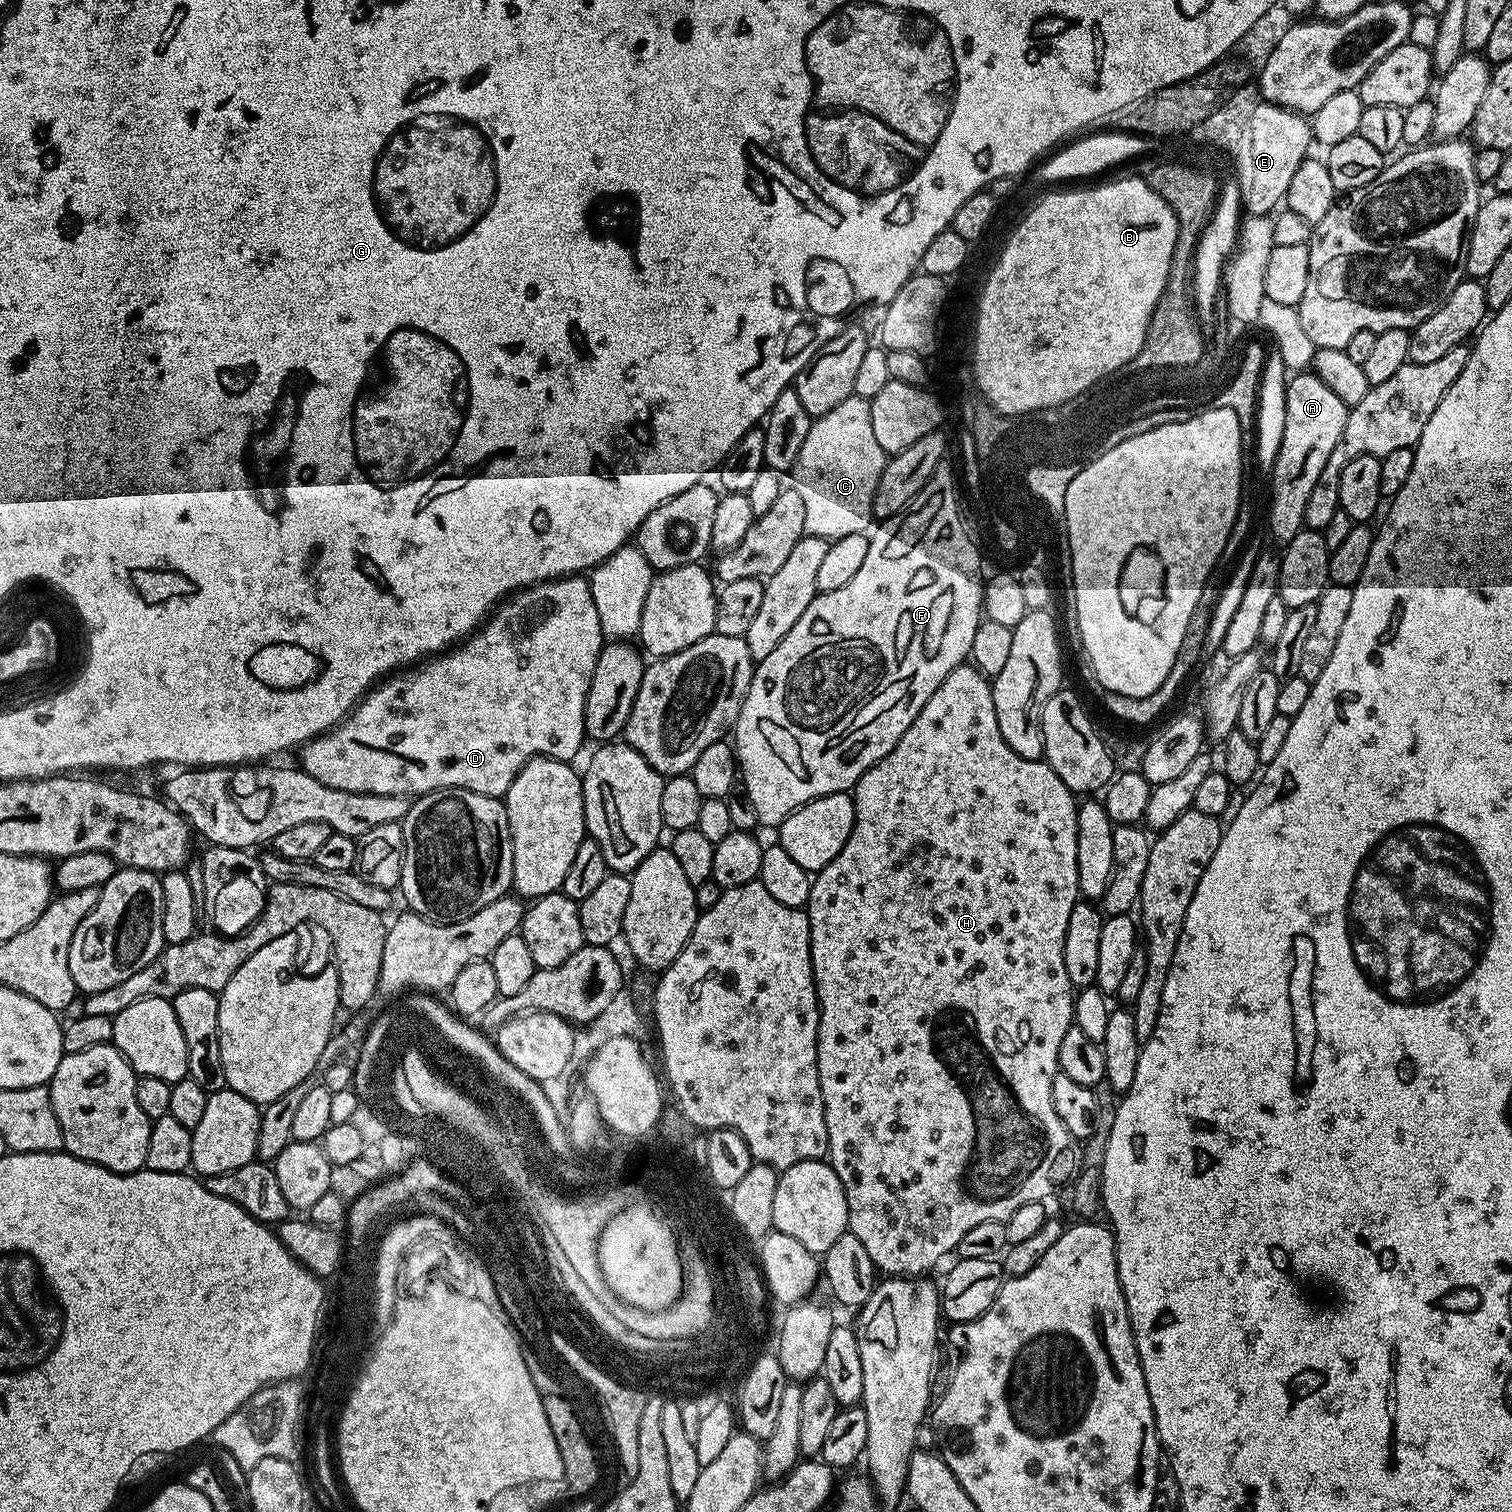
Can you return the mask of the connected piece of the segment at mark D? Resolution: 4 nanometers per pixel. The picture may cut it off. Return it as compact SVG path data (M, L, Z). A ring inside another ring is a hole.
M573 574L541 580L538 584L511 593L485 619L482 627L463 642L379 681L335 728L325 732L323 736L315 736L303 745L299 753L299 767L303 768L306 774L310 774L310 778L318 778L318 782L334 790L350 790L358 794L398 794L412 798L417 794L434 792L437 788L465 788L478 794L502 798L508 792L510 782L514 782L527 760L532 760L535 756L548 756L552 760L571 762L574 754L585 747L586 694L590 690L590 678L594 674L594 666L605 643L606 637L598 622L598 609L594 607L592 591L583 575Z

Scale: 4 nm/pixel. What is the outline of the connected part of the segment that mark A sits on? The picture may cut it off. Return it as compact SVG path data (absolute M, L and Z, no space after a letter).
M1305 370L1293 375L1286 387L1286 426L1282 430L1282 446L1278 446L1278 458L1270 469L1272 497L1268 500L1268 528L1280 546L1289 544L1304 528L1306 498L1310 498L1314 482L1318 482L1318 474L1322 474L1322 466L1326 466L1326 458L1330 458L1334 446L1338 446L1342 438L1349 410L1349 405L1344 404L1342 398L1338 398L1338 394L1334 394L1334 390L1330 390L1330 386L1326 386L1311 371Z

